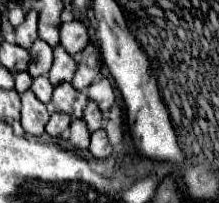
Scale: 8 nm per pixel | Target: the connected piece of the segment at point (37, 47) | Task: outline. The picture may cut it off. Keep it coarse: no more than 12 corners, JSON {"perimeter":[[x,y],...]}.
{"perimeter":[[36,39],[30,55],[28,73],[46,75],[52,67],[52,49]]}

